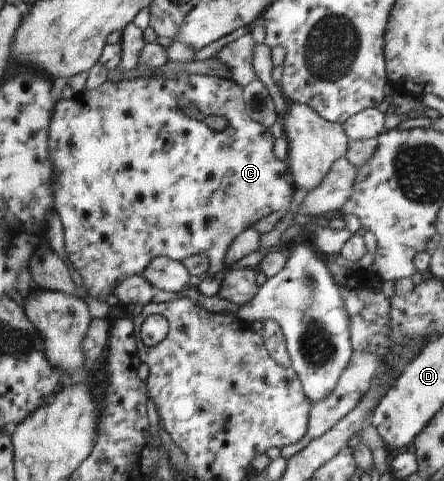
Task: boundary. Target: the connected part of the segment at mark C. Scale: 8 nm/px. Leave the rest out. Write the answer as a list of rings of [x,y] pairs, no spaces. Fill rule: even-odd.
[[[181,74],[177,79],[167,78],[160,75],[144,78],[123,79],[120,82],[106,80],[97,91],[91,93],[91,103],[83,102],[80,96],[70,100],[59,100],[55,104],[55,121],[51,121],[51,155],[55,169],[55,211],[63,225],[64,249],[69,261],[73,263],[74,269],[79,271],[83,278],[82,292],[103,300],[112,293],[113,288],[129,276],[139,275],[152,259],[165,256],[172,260],[182,262],[196,253],[205,253],[210,259],[209,274],[214,275],[219,271],[225,271],[224,257],[229,249],[230,243],[244,229],[251,228],[259,219],[273,211],[279,211],[281,216],[289,211],[295,186],[289,176],[288,164],[277,159],[274,154],[274,141],[276,140],[269,132],[269,128],[251,119],[247,113],[243,101],[242,88],[233,79],[223,79],[217,76],[202,76],[199,74]],[[179,99],[187,99],[193,107],[202,113],[225,117],[230,124],[222,131],[209,129],[204,121],[192,119],[185,114],[177,104]]]

